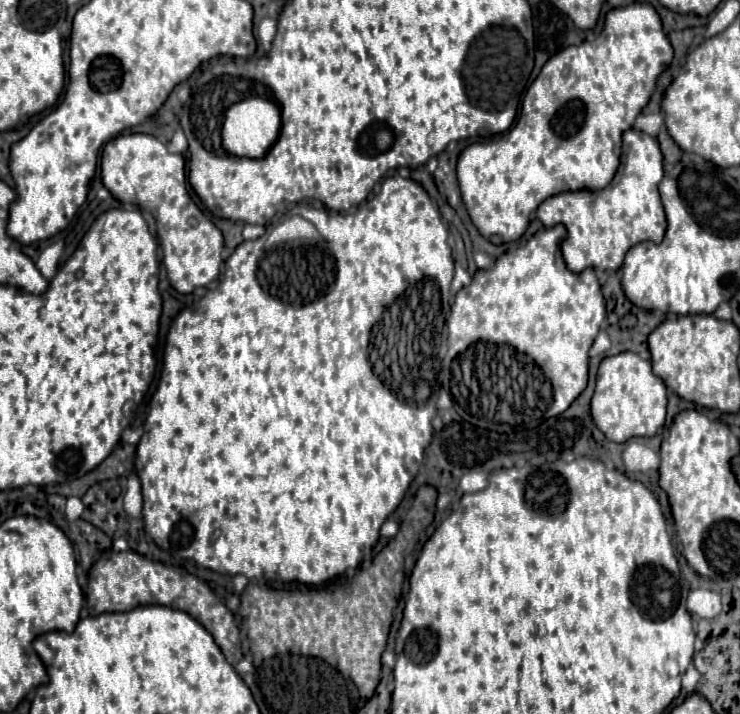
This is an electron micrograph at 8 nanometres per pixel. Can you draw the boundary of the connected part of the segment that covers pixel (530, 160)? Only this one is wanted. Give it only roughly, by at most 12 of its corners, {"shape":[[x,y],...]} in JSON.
{"shape":[[652,5],[552,55],[516,125],[458,159],[494,245],[602,191],[674,59]]}

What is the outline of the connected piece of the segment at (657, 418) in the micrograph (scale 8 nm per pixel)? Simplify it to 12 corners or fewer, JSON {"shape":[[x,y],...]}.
{"shape":[[650,361],[600,363],[592,419],[614,443],[654,437],[668,393]]}

